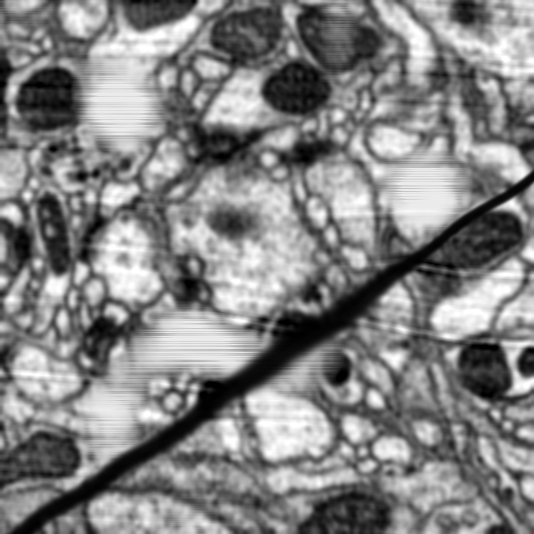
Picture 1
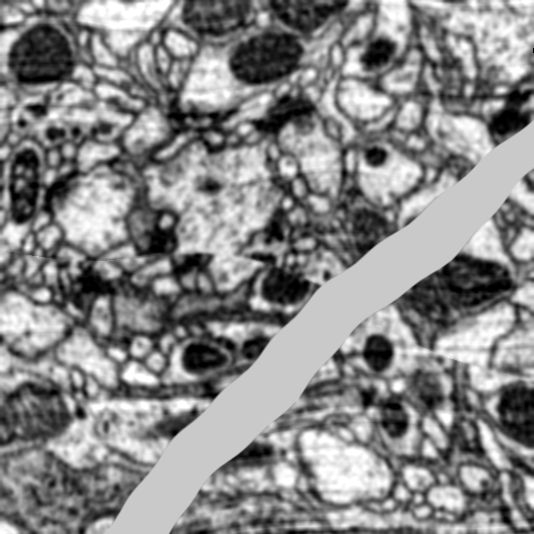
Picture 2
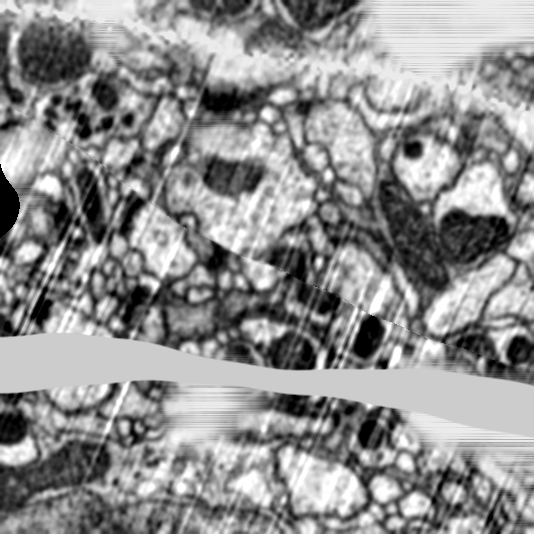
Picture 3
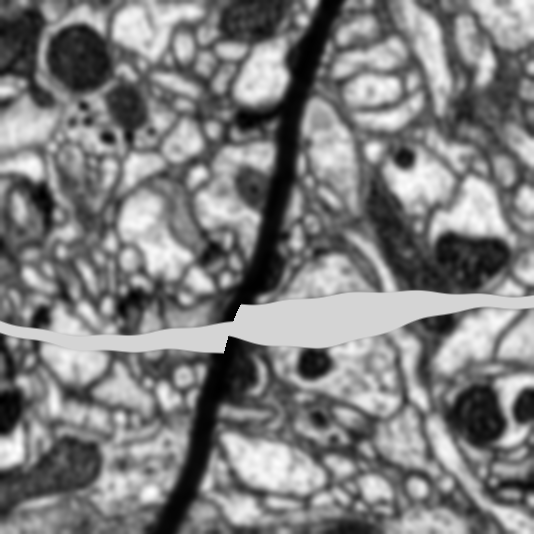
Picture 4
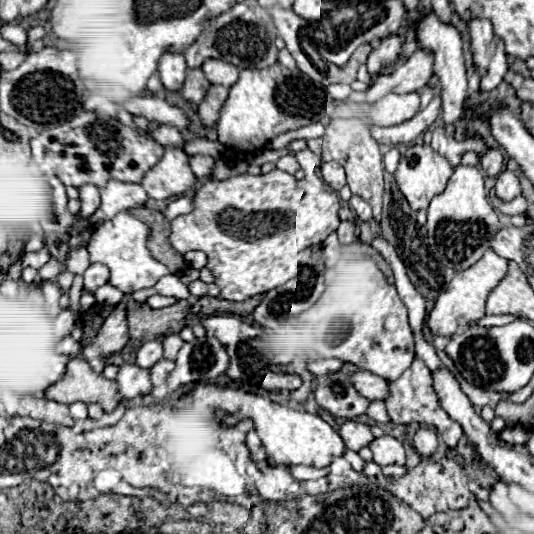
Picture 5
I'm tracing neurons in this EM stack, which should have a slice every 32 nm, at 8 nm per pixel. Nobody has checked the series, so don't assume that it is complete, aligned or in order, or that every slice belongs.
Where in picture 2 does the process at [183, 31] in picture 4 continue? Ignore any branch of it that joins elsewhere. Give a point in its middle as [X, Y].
[146, 61]

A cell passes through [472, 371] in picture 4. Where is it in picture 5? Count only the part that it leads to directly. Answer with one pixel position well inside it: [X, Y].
[488, 321]

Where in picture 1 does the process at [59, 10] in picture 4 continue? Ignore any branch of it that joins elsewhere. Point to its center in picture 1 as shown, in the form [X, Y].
[15, 59]

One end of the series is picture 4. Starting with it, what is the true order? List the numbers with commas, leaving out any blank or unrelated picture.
4, 5, 3, 1, 2

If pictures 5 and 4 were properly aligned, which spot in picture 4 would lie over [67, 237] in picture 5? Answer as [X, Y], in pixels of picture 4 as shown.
[91, 211]

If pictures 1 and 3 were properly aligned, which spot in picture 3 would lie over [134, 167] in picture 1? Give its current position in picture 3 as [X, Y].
[135, 126]

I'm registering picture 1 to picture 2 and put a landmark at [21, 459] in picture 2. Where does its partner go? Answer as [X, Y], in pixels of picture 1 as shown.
[27, 495]

